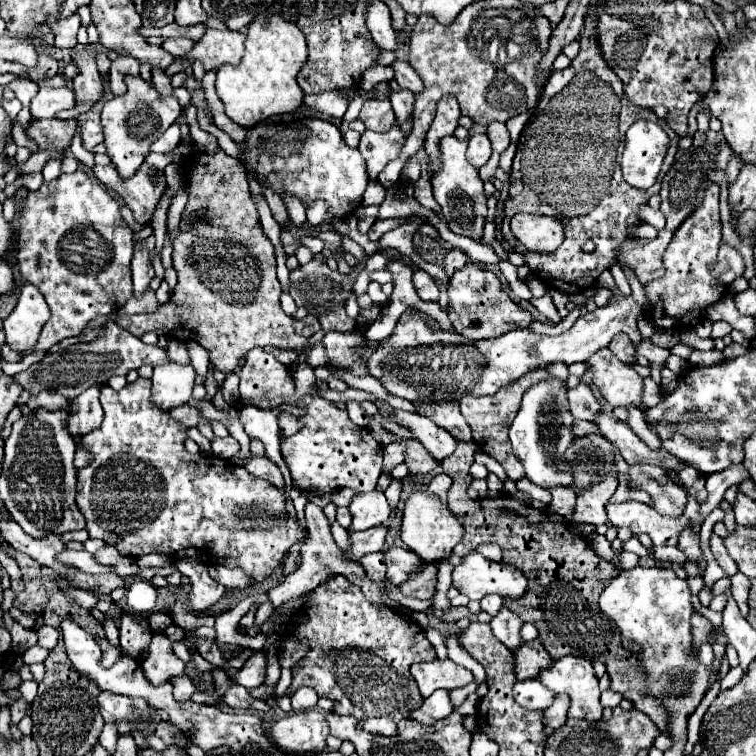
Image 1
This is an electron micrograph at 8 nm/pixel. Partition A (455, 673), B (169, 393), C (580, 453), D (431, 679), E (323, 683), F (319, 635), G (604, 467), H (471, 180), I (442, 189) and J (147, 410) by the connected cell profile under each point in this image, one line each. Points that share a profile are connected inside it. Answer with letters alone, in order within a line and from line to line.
A D
B
C G
E F
H I
J

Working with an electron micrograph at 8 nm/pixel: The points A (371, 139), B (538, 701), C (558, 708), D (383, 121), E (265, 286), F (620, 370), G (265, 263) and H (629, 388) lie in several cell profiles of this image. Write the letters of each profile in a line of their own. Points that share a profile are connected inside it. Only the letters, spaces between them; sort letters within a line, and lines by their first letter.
A
B
C
D
E G
F H

